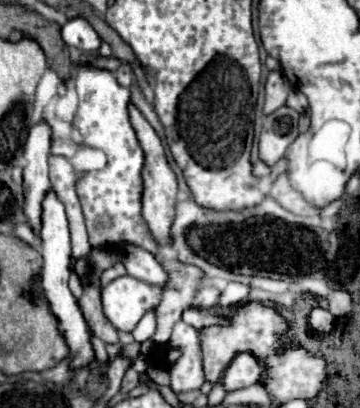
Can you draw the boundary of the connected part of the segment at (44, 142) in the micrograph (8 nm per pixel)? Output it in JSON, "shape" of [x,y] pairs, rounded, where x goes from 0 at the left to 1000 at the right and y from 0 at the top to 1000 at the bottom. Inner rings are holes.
{"shape":[[[111,292],[83,311],[72,365],[67,365],[67,478],[72,478],[72,527],[94,566],[111,566],[111,498],[139,463],[133,439],[133,385],[144,350],[144,311]]]}

